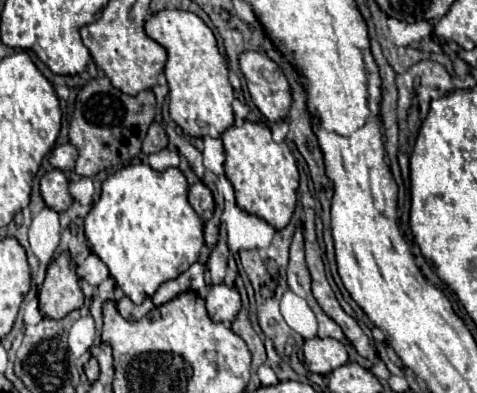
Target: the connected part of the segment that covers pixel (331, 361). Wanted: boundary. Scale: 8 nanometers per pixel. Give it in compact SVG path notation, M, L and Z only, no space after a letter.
M312 338L302 346L304 360L308 368L316 374L330 374L332 370L348 362L348 354L342 342L332 338Z

